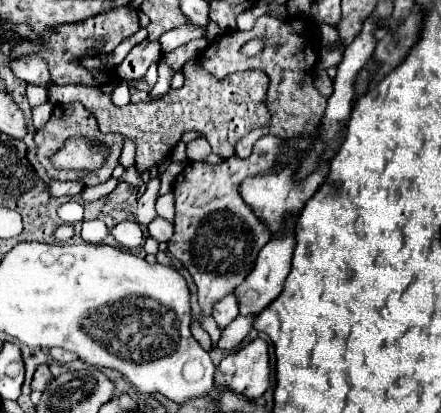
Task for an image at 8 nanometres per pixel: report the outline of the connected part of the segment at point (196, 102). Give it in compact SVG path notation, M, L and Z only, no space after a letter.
M189 60L183 66L183 74L185 74L183 88L171 90L163 98L139 104L115 106L111 96L103 92L99 86L91 88L81 84L53 86L53 90L49 90L49 98L51 102L81 102L95 116L101 132L111 130L123 134L125 138L135 140L137 142L135 168L139 175L165 162L169 154L175 150L181 136L189 130L195 130L201 136L205 136L213 154L229 158L235 154L237 140L247 136L251 130L269 126L269 108L265 106L269 78L263 72L257 70L235 72L221 82L213 78L207 70L203 70L199 62Z

